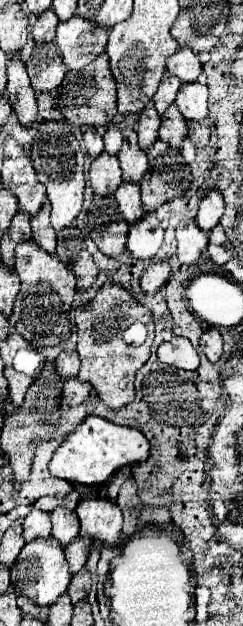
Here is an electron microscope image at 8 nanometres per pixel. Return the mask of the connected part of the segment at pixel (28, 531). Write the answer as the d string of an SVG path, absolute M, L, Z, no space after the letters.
M31 511L23 521L23 539L25 543L35 539L47 539L51 533L49 513L45 511Z

